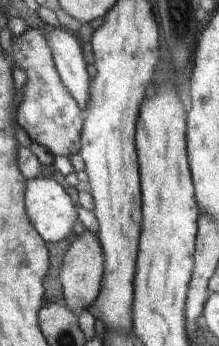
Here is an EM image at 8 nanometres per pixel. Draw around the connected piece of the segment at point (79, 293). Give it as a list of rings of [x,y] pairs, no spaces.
[[[86,229],[80,236],[76,236],[62,262],[60,268],[59,281],[62,285],[62,292],[64,293],[64,303],[70,307],[70,310],[86,310],[91,309],[93,302],[100,296],[100,282],[102,282],[102,247],[100,246],[100,239],[94,232]]]

